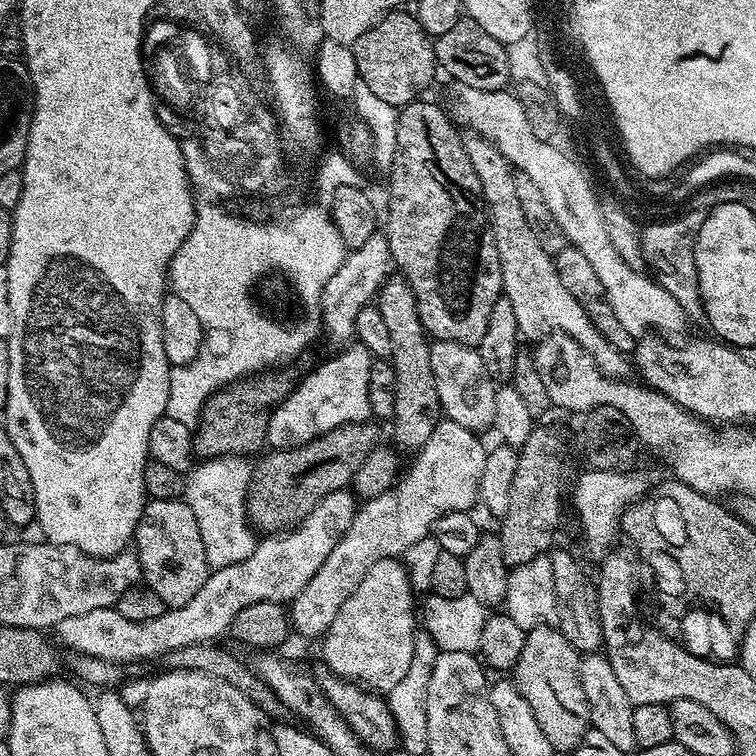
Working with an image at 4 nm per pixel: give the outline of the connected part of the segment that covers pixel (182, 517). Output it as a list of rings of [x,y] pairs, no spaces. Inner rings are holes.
[[[182,498],[149,499],[145,503],[136,527],[134,551],[140,559],[143,583],[154,594],[158,594],[158,598],[162,598],[165,609],[186,606],[186,602],[190,602],[190,598],[202,590],[202,582],[206,582],[210,571],[194,510],[190,510]]]

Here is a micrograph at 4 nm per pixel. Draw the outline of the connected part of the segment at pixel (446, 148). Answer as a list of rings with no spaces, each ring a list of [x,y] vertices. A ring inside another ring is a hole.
[[[417,98],[417,99],[415,99],[415,100],[413,100],[413,101],[412,101],[412,103],[410,103],[410,104],[405,104],[405,105],[404,105],[404,107],[403,107],[403,108],[401,108],[401,109],[399,109],[399,116],[398,116],[398,118],[397,118],[397,149],[396,149],[396,150],[394,150],[394,158],[393,158],[393,166],[392,166],[392,168],[391,168],[391,169],[389,169],[389,170],[388,170],[388,171],[387,171],[387,172],[386,172],[386,178],[388,178],[388,217],[386,217],[386,218],[385,218],[385,220],[384,220],[384,217],[383,217],[383,220],[382,220],[382,231],[383,231],[383,234],[384,234],[384,237],[385,237],[385,238],[387,238],[387,240],[388,240],[388,245],[389,245],[389,246],[390,246],[390,254],[391,254],[391,255],[392,255],[392,264],[393,264],[393,265],[395,265],[395,267],[397,267],[397,266],[398,266],[398,267],[400,267],[400,268],[397,268],[397,269],[398,269],[398,272],[399,272],[399,275],[401,275],[401,276],[403,276],[403,277],[404,277],[404,281],[405,281],[405,282],[407,282],[407,284],[408,284],[408,285],[409,285],[409,286],[410,286],[410,290],[414,290],[414,298],[415,298],[415,299],[416,299],[416,305],[417,305],[417,306],[418,306],[418,314],[419,314],[419,315],[420,315],[420,321],[421,321],[421,322],[422,322],[422,326],[423,326],[423,327],[424,327],[424,331],[425,331],[425,333],[427,333],[427,335],[428,335],[428,336],[429,336],[429,337],[431,337],[431,339],[432,339],[432,340],[449,340],[449,341],[450,341],[450,342],[458,342],[458,343],[459,343],[459,344],[470,344],[470,345],[473,345],[473,346],[479,346],[479,344],[480,344],[480,343],[481,343],[481,342],[482,342],[482,334],[486,334],[486,322],[490,322],[490,310],[491,310],[491,309],[492,309],[492,307],[493,307],[493,306],[494,306],[494,302],[498,302],[498,298],[499,298],[499,297],[500,297],[500,296],[501,296],[501,295],[502,295],[502,293],[503,293],[503,290],[504,290],[504,283],[503,283],[503,282],[502,282],[502,266],[501,266],[501,265],[500,265],[500,263],[499,263],[499,262],[498,262],[498,249],[496,249],[496,246],[495,246],[495,242],[494,242],[494,234],[492,234],[492,233],[491,233],[491,226],[490,226],[490,224],[489,224],[489,209],[488,209],[488,208],[487,208],[487,207],[486,207],[486,205],[485,205],[485,203],[484,203],[484,196],[483,196],[483,195],[482,195],[482,186],[481,186],[481,185],[480,185],[480,183],[479,183],[479,182],[478,182],[478,174],[474,174],[474,166],[470,166],[470,158],[466,158],[466,150],[465,150],[465,149],[464,149],[464,141],[463,141],[463,139],[462,139],[462,136],[461,136],[461,133],[459,133],[459,134],[458,134],[458,133],[456,133],[456,128],[455,128],[455,126],[454,126],[454,125],[452,125],[452,120],[453,120],[453,117],[452,117],[452,116],[451,116],[451,115],[449,115],[449,116],[450,116],[450,117],[448,117],[448,116],[447,116],[447,114],[446,114],[446,113],[444,113],[444,112],[443,112],[443,110],[442,110],[442,109],[440,109],[440,108],[439,108],[439,106],[438,106],[438,105],[436,105],[436,104],[431,104],[431,102],[430,102],[430,101],[428,101],[428,100],[424,100],[424,99],[425,99],[425,98]],[[470,248],[472,248],[472,250],[476,250],[476,268],[478,268],[478,270],[476,270],[476,284],[478,284],[478,288],[480,288],[480,290],[472,290],[472,306],[470,306],[470,318],[464,318],[464,314],[462,314],[462,312],[460,312],[460,314],[456,314],[456,302],[454,302],[454,300],[456,300],[456,288],[458,288],[458,284],[462,284],[462,280],[466,280],[466,278],[468,278],[468,272],[470,272],[470,270],[472,270],[472,266],[468,266],[468,264],[470,264]]]

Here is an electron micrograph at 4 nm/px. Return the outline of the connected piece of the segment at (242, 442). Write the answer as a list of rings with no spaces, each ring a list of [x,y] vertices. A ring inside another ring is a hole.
[[[267,373],[235,381],[217,389],[206,401],[193,435],[193,453],[199,459],[259,453],[268,440],[271,408],[276,407],[292,392],[293,385],[272,384]]]

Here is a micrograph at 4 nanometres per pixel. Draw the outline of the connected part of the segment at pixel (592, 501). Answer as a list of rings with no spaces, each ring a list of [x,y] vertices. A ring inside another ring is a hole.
[[[584,470],[576,484],[576,493],[571,493],[570,500],[576,503],[576,516],[580,519],[580,528],[584,531],[584,544],[595,558],[603,557],[609,548],[617,543],[621,531],[620,520],[629,506],[644,499],[650,483],[640,472],[617,470],[615,472],[597,472]]]

